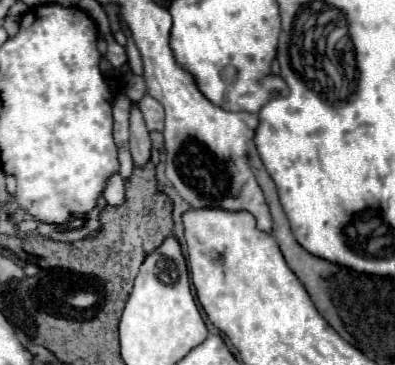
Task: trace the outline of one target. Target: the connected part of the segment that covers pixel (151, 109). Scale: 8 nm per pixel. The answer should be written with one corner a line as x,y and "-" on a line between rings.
145,95
143,99
137,101
141,113
143,113
143,119
145,119
145,125
149,131
161,131
163,129
163,107
159,101
155,101
151,95

